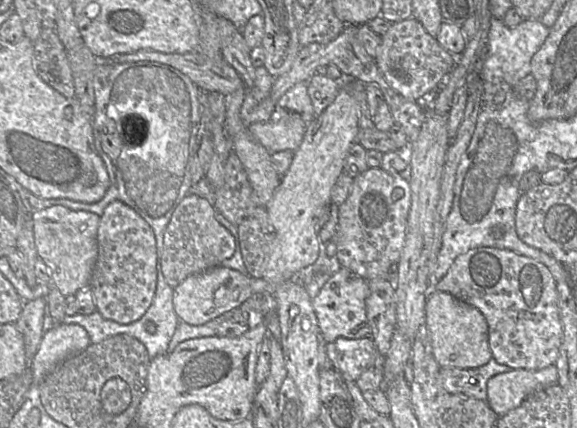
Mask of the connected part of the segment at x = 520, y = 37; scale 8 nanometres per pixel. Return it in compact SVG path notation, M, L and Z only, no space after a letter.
M491 17L491 28L488 36L488 51L481 63L480 77L483 83L506 82L513 88L521 79L531 74L531 60L544 44L550 29L540 20L526 19L518 26L510 28L503 20Z

